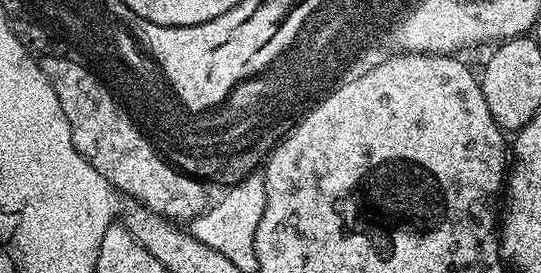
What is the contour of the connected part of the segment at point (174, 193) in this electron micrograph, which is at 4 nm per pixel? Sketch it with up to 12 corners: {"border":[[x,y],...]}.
{"border":[[46,59],[75,149],[132,200],[192,221],[201,180],[174,175],[81,67]]}

